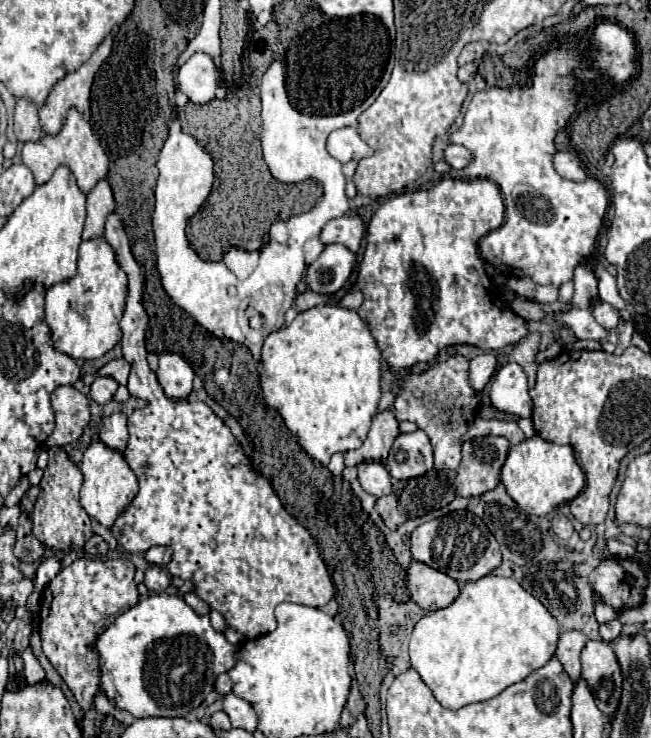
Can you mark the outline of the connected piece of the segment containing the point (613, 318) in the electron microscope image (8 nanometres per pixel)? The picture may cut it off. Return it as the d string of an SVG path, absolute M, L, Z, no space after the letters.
M599 302L599 304L595 304L593 308L591 308L591 312L593 312L593 316L595 316L595 320L603 326L603 328L615 328L617 326L617 322L619 322L619 312L611 306L611 304L607 304L607 302Z

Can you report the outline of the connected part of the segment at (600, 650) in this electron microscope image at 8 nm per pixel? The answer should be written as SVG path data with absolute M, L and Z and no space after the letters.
M589 640L581 652L581 664L597 708L611 718L621 698L621 670L613 648L603 640Z

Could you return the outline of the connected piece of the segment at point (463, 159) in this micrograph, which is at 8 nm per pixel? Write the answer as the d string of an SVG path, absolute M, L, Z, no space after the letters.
M451 144L451 146L447 146L445 148L445 160L455 168L455 170L461 170L461 168L465 168L469 162L471 162L471 152L465 148L465 146L455 146L455 144Z

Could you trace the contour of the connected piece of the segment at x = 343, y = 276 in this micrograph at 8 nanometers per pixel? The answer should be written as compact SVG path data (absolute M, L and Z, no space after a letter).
M341 244L325 246L321 256L307 268L305 282L311 292L329 296L335 294L351 276L355 268L355 254Z

